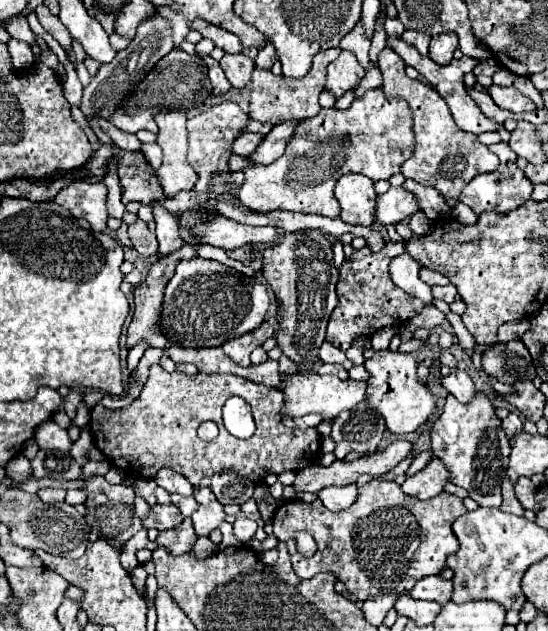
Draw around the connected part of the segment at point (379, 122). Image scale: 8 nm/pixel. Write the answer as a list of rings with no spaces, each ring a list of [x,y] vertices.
[[[382,88],[368,90],[366,96],[356,98],[348,110],[322,108],[318,116],[300,122],[294,140],[290,140],[284,156],[274,160],[272,164],[252,164],[244,168],[244,182],[238,190],[238,200],[252,212],[272,212],[272,210],[288,210],[288,212],[304,212],[304,214],[322,214],[328,218],[336,218],[340,214],[338,200],[334,198],[334,184],[346,172],[358,172],[368,176],[372,182],[380,178],[390,178],[400,172],[400,164],[408,160],[414,144],[412,134],[412,112],[404,100],[388,100]]]

